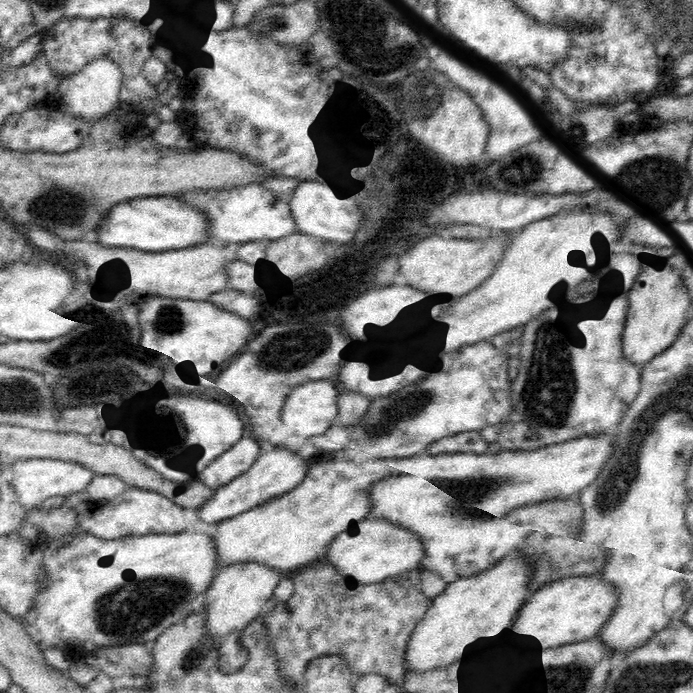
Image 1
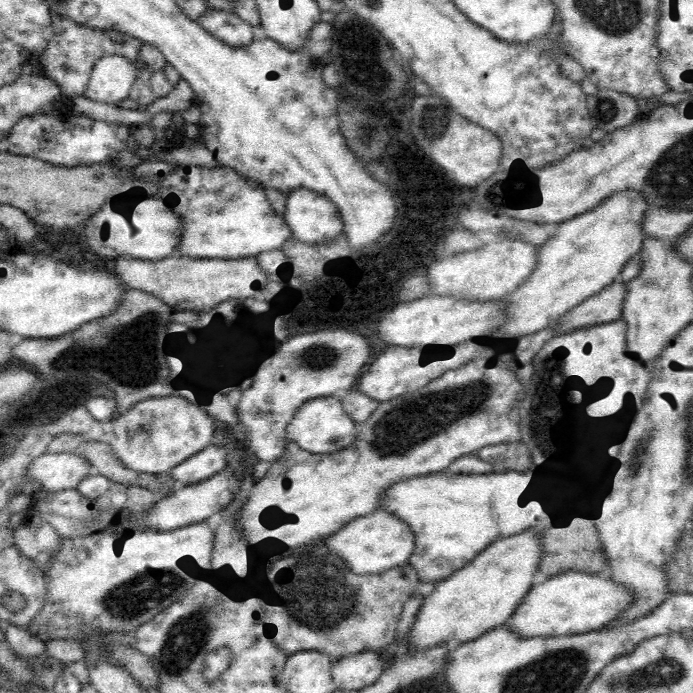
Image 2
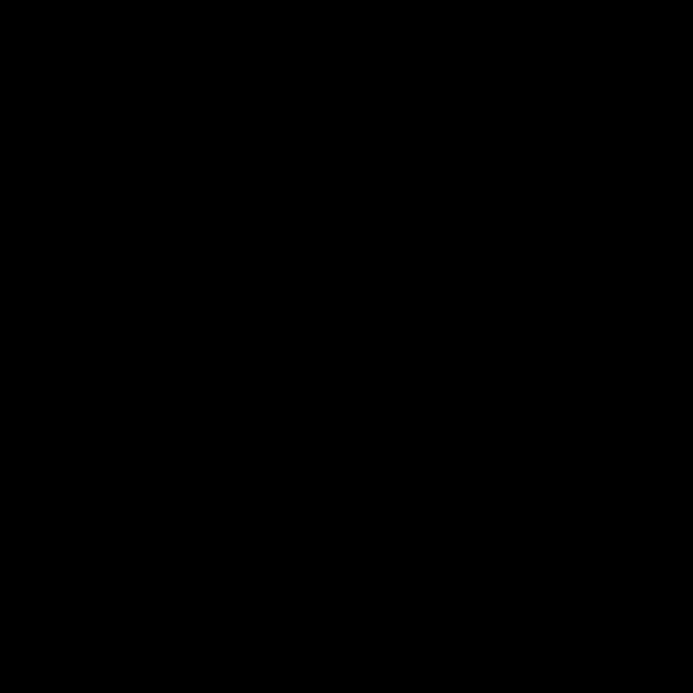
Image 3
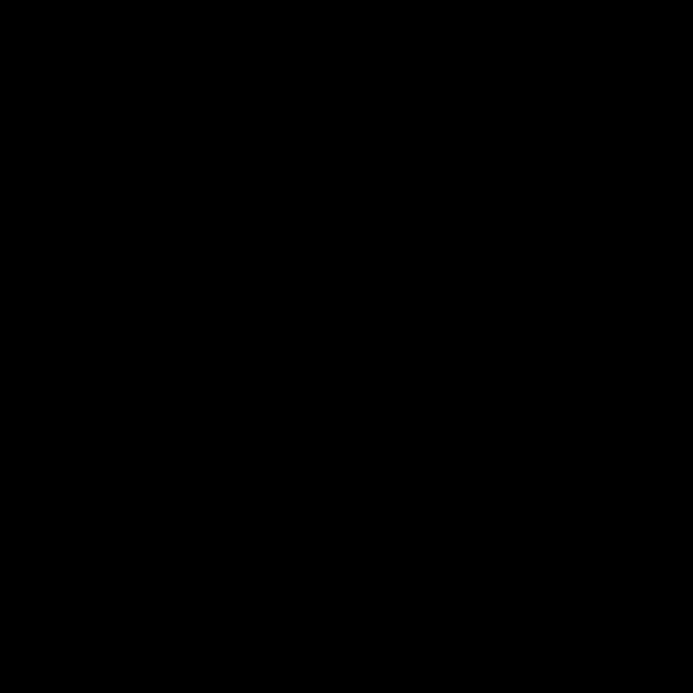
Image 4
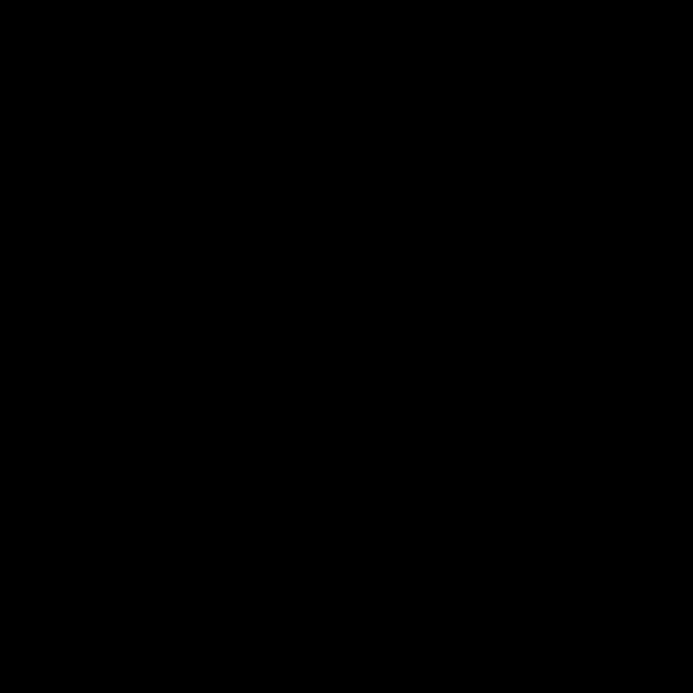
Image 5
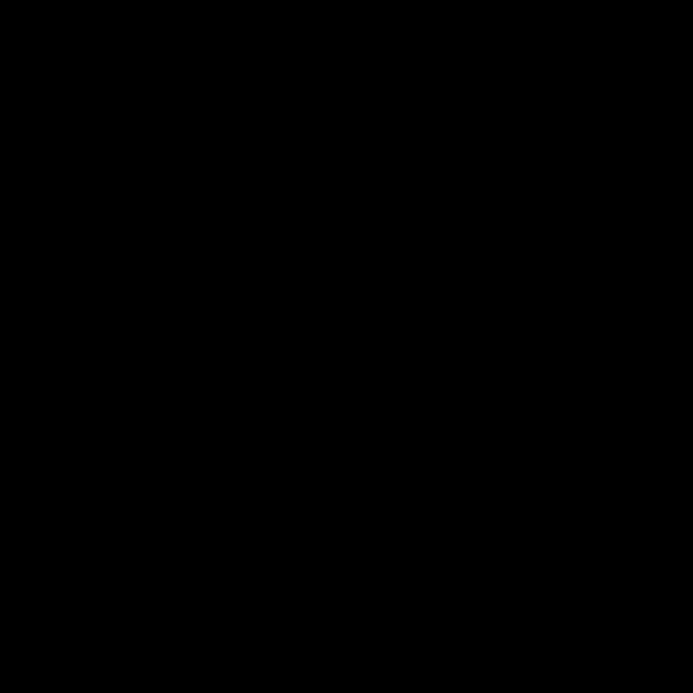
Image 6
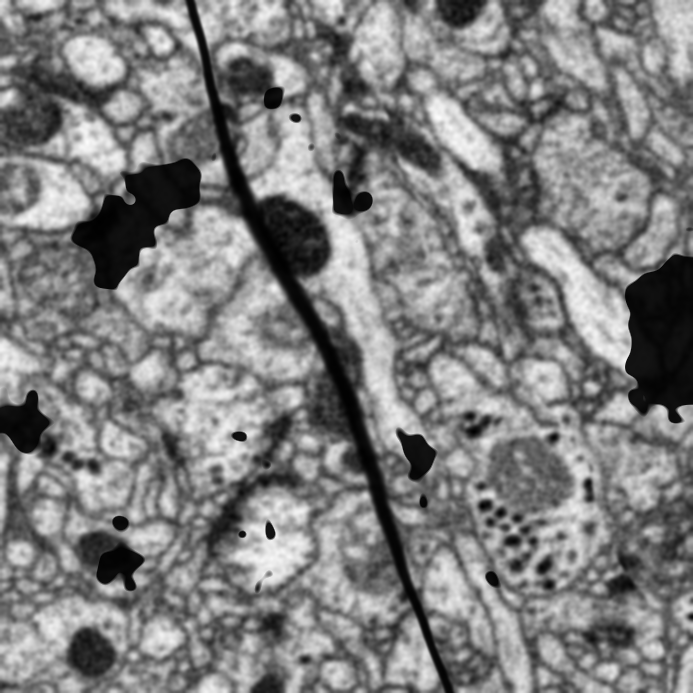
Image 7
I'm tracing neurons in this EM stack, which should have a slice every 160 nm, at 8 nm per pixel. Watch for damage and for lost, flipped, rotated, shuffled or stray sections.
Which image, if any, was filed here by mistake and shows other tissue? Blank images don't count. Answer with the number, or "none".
7

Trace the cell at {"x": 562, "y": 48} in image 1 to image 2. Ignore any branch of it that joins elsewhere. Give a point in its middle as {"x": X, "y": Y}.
{"x": 508, "y": 7}

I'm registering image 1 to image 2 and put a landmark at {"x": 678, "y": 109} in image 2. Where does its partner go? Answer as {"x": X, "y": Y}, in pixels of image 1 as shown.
{"x": 649, "y": 120}

